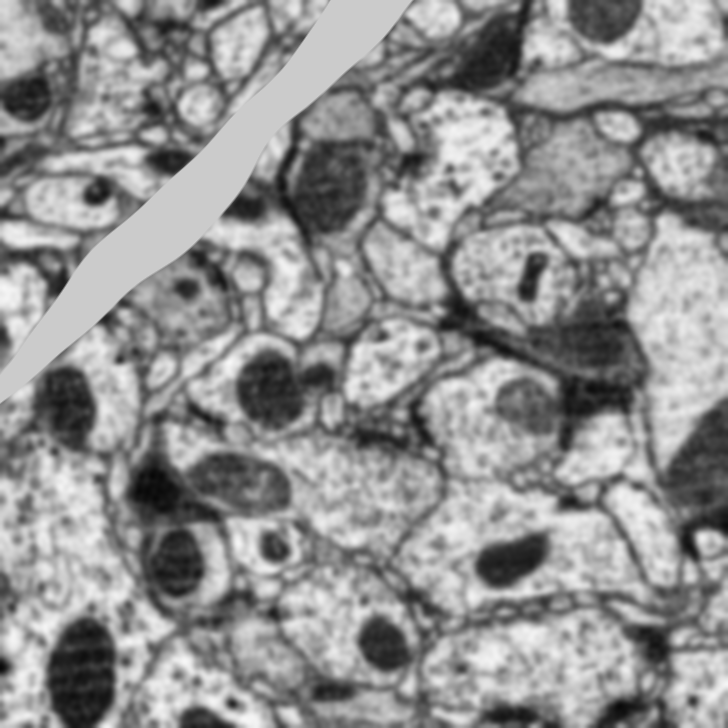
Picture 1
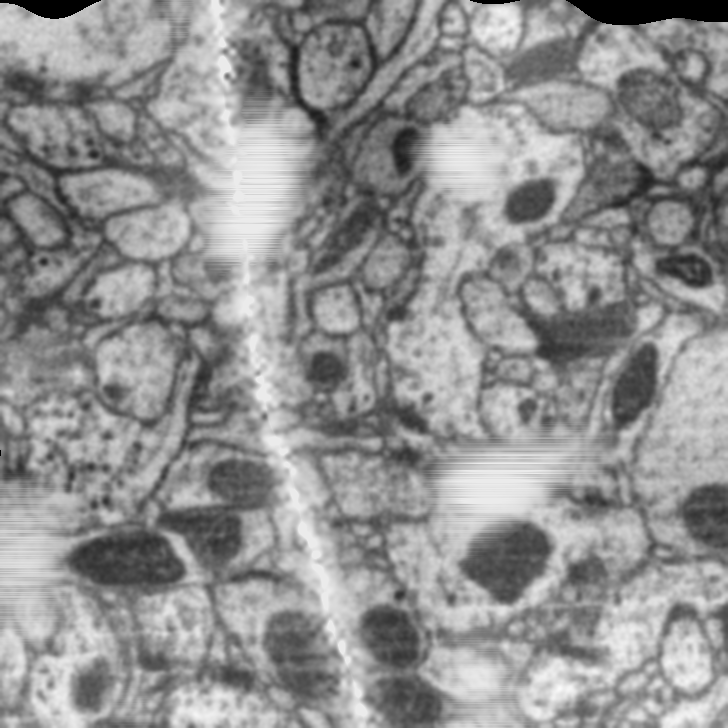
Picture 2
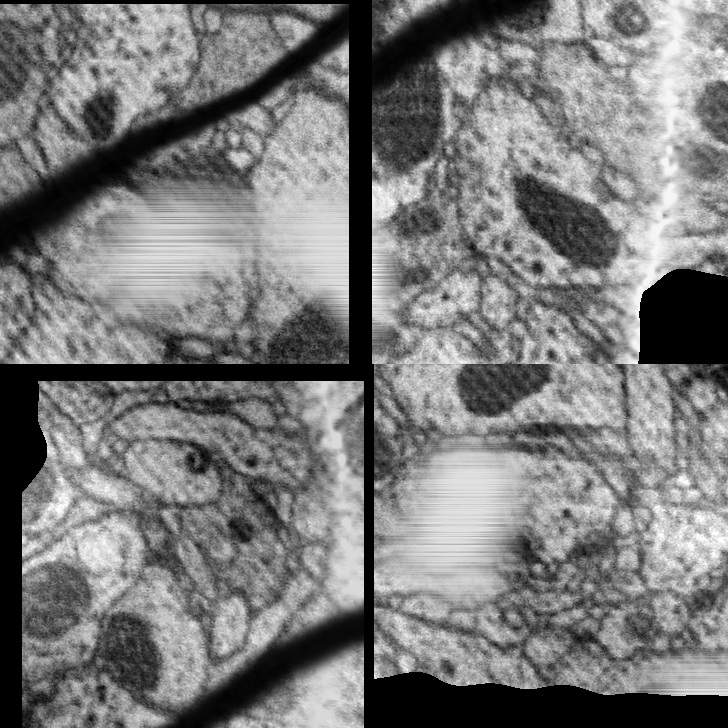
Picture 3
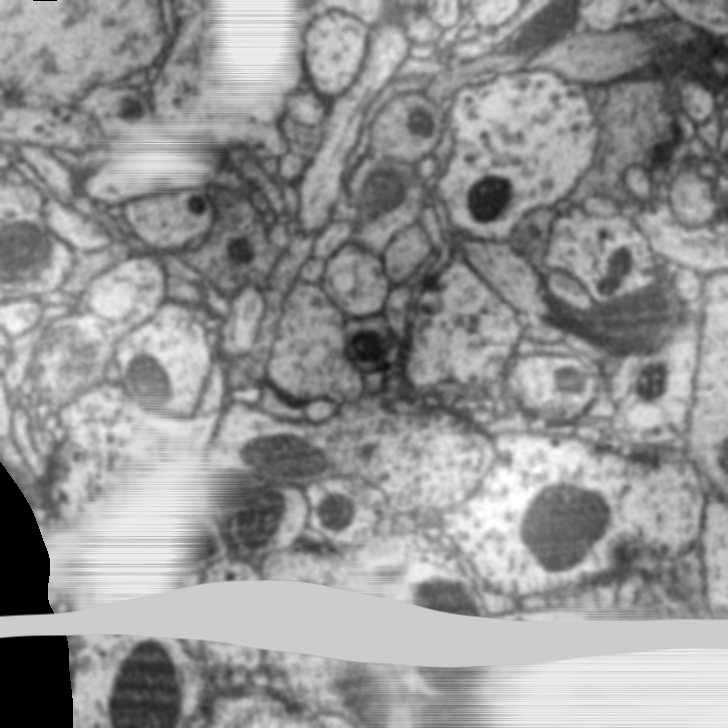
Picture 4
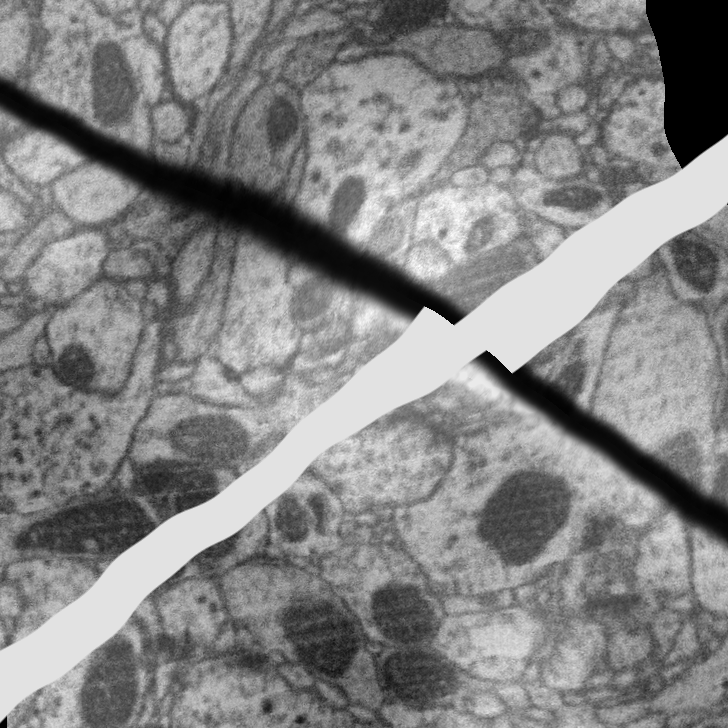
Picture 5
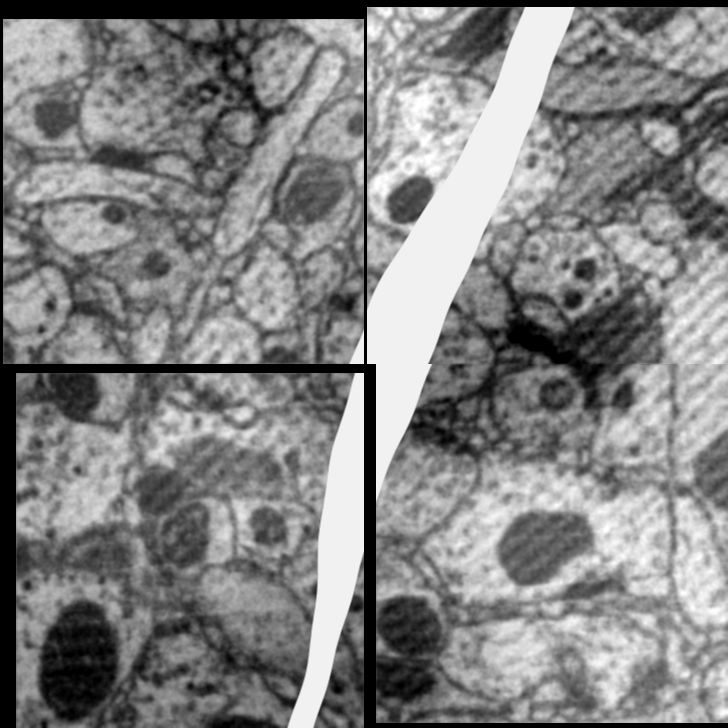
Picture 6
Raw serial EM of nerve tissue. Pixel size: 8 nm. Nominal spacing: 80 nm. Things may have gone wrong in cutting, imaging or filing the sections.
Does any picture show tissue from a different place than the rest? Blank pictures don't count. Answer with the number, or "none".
none

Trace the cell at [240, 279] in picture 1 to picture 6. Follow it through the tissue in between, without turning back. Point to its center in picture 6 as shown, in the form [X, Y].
[249, 200]

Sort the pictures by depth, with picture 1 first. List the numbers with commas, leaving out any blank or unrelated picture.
1, 3, 6, 4, 5, 2

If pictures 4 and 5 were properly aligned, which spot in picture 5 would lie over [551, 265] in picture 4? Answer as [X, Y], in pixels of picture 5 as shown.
[412, 251]

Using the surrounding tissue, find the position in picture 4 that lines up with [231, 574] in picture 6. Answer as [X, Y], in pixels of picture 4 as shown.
[299, 557]

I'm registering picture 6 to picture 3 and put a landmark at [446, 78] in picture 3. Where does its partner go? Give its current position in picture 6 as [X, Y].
[119, 629]

